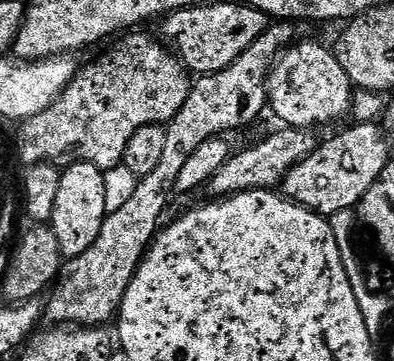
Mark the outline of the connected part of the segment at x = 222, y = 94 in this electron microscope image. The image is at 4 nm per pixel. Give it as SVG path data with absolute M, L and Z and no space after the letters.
M273 21L266 27L243 53L227 69L216 71L214 75L200 76L190 86L187 93L187 101L183 101L183 109L175 113L175 117L165 127L167 141L164 152L159 160L159 166L150 175L138 179L135 193L131 193L131 198L123 204L123 209L115 209L105 216L103 229L99 229L99 237L95 237L95 245L87 249L87 253L72 256L62 266L61 274L48 296L49 304L46 302L43 307L44 314L48 322L53 325L72 325L74 327L100 327L108 324L120 312L121 302L139 269L145 252L149 250L150 243L153 242L165 215L165 206L169 203L169 190L172 192L177 185L179 172L183 170L183 165L187 165L187 157L203 145L203 141L211 141L214 137L225 137L228 131L237 131L240 127L249 127L264 111L267 111L269 101L269 88L267 86L269 75L273 72L273 65L279 56L288 51L290 47L298 42L298 24L293 21Z

